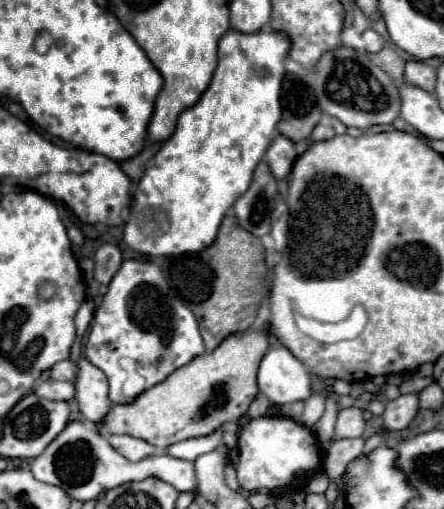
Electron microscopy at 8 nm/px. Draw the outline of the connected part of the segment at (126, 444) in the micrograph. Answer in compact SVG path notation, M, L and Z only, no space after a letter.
M109 435L107 441L111 443L113 449L117 449L129 461L141 461L141 459L157 453L157 449L151 443L131 437L131 435Z

